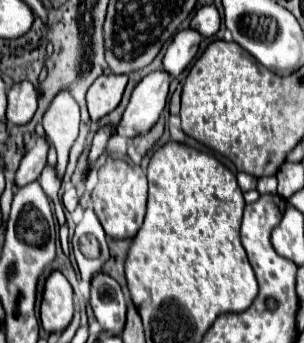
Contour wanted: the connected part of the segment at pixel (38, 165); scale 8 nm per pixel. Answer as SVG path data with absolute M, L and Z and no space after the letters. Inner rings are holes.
M36 136L34 146L24 154L20 168L16 172L16 186L24 186L32 180L36 180L42 172L42 168L46 166L46 156L48 156L48 148L50 142L46 136Z

